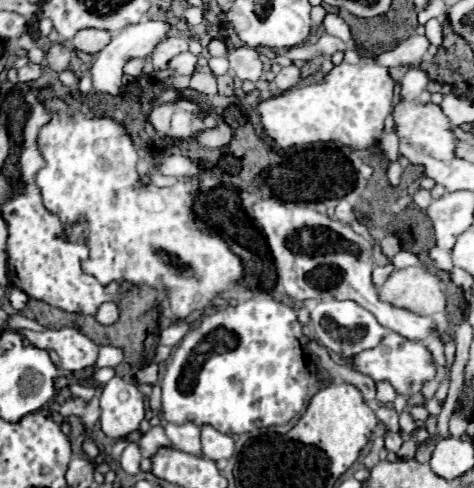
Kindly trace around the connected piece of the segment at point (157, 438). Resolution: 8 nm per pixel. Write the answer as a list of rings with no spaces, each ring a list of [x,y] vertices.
[[[152,426],[150,432],[142,434],[142,438],[140,438],[140,452],[144,458],[152,458],[156,454],[156,448],[162,448],[162,446],[164,448],[172,446],[170,440],[166,438],[162,426]]]

